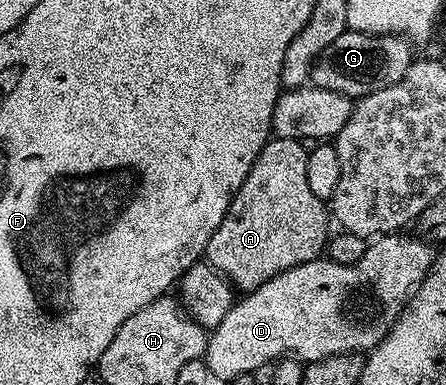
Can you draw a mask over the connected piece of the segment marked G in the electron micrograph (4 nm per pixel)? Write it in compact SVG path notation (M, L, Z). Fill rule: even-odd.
M344 32L334 43L319 53L313 63L311 84L326 91L338 91L342 95L359 99L390 83L398 83L414 60L413 42L403 35L394 33L353 33Z

